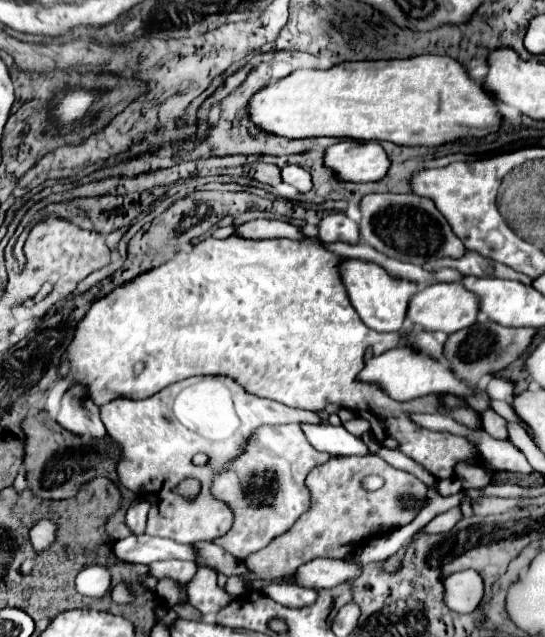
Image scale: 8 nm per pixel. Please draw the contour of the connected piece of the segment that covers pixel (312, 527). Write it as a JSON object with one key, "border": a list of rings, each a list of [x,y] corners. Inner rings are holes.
{"border":[[[331,456],[329,462],[309,472],[305,484],[311,492],[311,508],[297,520],[297,526],[245,559],[246,567],[255,578],[273,580],[277,576],[293,574],[301,564],[319,556],[347,558],[363,546],[363,542],[367,544],[377,538],[379,532],[385,534],[413,522],[427,496],[427,486],[417,476],[397,470],[377,456]],[[367,474],[383,476],[385,484],[375,492],[363,490],[361,480]]]}

